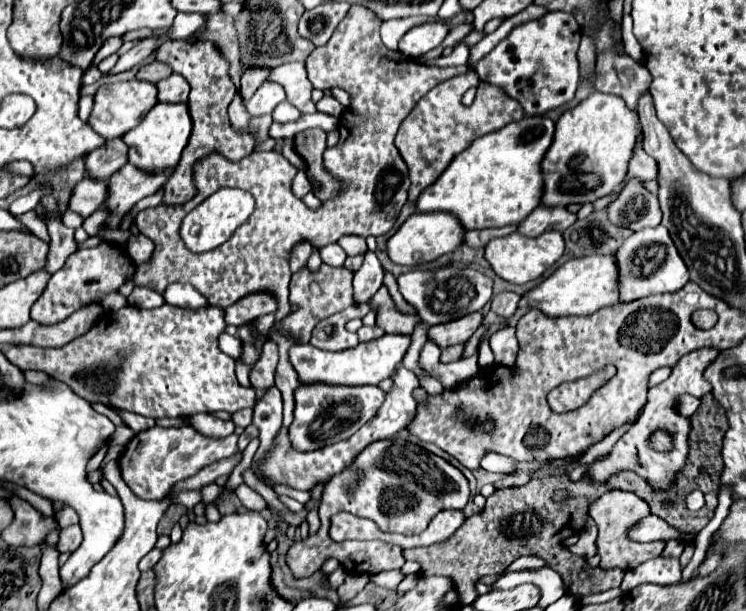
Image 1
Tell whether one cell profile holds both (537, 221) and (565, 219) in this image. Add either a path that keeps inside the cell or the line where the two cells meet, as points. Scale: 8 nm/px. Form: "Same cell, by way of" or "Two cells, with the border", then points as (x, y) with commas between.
Same cell, by way of (551, 220)

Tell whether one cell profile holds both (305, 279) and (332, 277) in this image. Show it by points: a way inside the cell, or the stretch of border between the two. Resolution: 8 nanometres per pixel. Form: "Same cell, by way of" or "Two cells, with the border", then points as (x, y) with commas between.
Same cell, by way of (319, 277)

